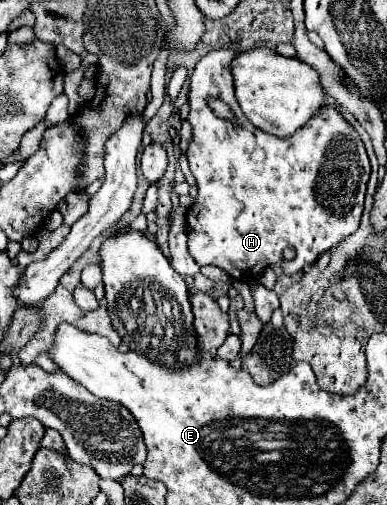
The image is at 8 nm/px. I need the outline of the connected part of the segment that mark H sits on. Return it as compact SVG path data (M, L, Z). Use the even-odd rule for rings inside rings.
M219 49L219 51L213 51L209 55L205 55L193 69L193 75L189 79L189 95L187 95L187 101L189 101L189 115L187 115L187 123L191 123L191 133L193 133L193 139L189 143L189 149L187 149L187 159L189 159L189 165L191 165L191 173L193 177L197 179L197 201L187 209L187 237L189 237L189 253L193 255L193 259L199 263L199 265L215 265L219 269L223 269L231 279L235 281L245 281L245 283L251 283L255 281L257 277L251 277L251 273L261 273L265 267L271 267L271 265L279 265L283 267L283 273L285 275L295 275L299 273L301 269L309 267L315 263L315 259L333 249L335 245L339 245L347 235L355 233L357 227L359 227L359 221L361 221L361 213L363 213L363 199L365 199L365 187L367 187L367 181L369 181L369 175L371 175L371 165L369 165L369 157L365 153L365 147L363 147L363 141L359 137L359 133L355 131L355 127L343 119L343 115L331 107L331 105L325 105L319 109L317 115L313 115L309 119L307 125L303 125L299 131L295 131L295 135L291 137L275 137L275 135L267 135L263 131L259 131L257 127L253 127L245 115L241 113L239 109L239 103L235 99L235 93L233 93L233 77L231 77L231 61L237 53L233 51L227 51L227 49ZM209 99L223 99L229 109L235 113L235 123L229 121L229 119L223 119L223 117L217 117L213 113L213 109L209 107ZM285 247L295 247L297 255L293 261L287 261L283 259L283 249Z

